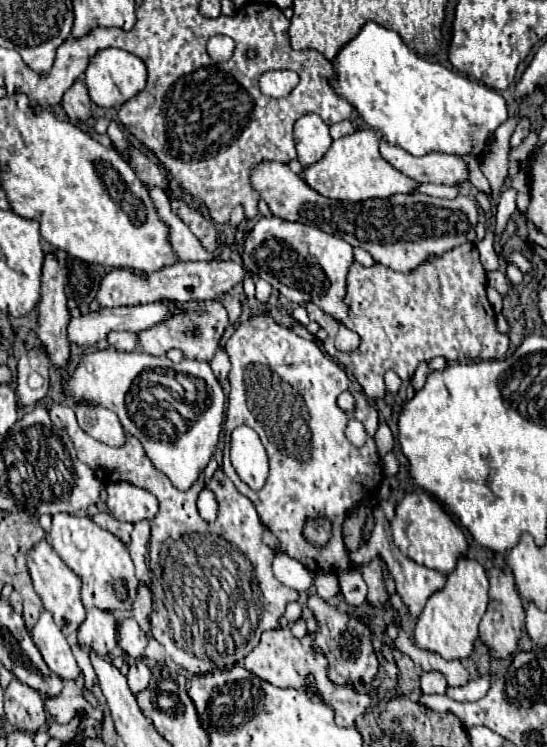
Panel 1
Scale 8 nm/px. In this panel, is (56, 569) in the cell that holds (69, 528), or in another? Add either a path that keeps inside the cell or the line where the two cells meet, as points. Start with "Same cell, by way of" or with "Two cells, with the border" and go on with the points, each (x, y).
Two cells, with the border (47, 539), (52, 548), (58, 553), (58, 556), (82, 580), (81, 599), (85, 611), (87, 611)

